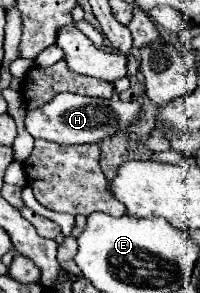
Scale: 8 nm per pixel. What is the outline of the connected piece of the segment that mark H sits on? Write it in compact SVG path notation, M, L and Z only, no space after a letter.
M60 92L42 108L26 112L26 128L34 138L42 138L62 146L90 144L90 142L100 142L104 138L110 138L116 132L122 132L132 124L136 124L140 118L140 110L142 110L140 102L122 102L114 98L102 100L102 98Z

